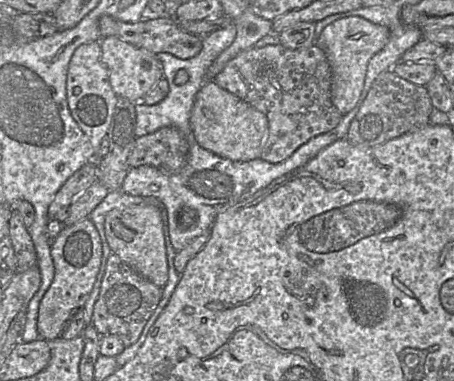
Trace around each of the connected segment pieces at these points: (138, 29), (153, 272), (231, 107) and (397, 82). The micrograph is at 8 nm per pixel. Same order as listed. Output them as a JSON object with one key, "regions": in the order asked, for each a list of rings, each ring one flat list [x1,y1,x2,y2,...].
{"regions":[[[104,15,99,19,99,31,101,39,113,36,155,55,163,52,169,53,179,59,189,59,196,56,202,49,202,37,185,32,170,17,142,18,137,23,125,23,111,16]],[[135,205,110,211,104,230,111,252,139,275,163,288,168,280,168,261,163,231,162,209,157,205]],[[214,80,207,81,197,92,190,115,190,128,194,140,201,147,232,161,260,158,268,136,266,116,219,87]],[[392,70,378,75,352,120,346,140,359,147,374,147,430,123,433,106,425,86,409,82]]]}

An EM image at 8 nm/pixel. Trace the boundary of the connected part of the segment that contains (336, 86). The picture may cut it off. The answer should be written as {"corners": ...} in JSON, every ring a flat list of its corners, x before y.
{"corners":[[357,16,333,21,316,38,315,44,325,53,332,72,331,101,342,115,356,106,364,87,368,62,386,46,389,38,387,27]]}

